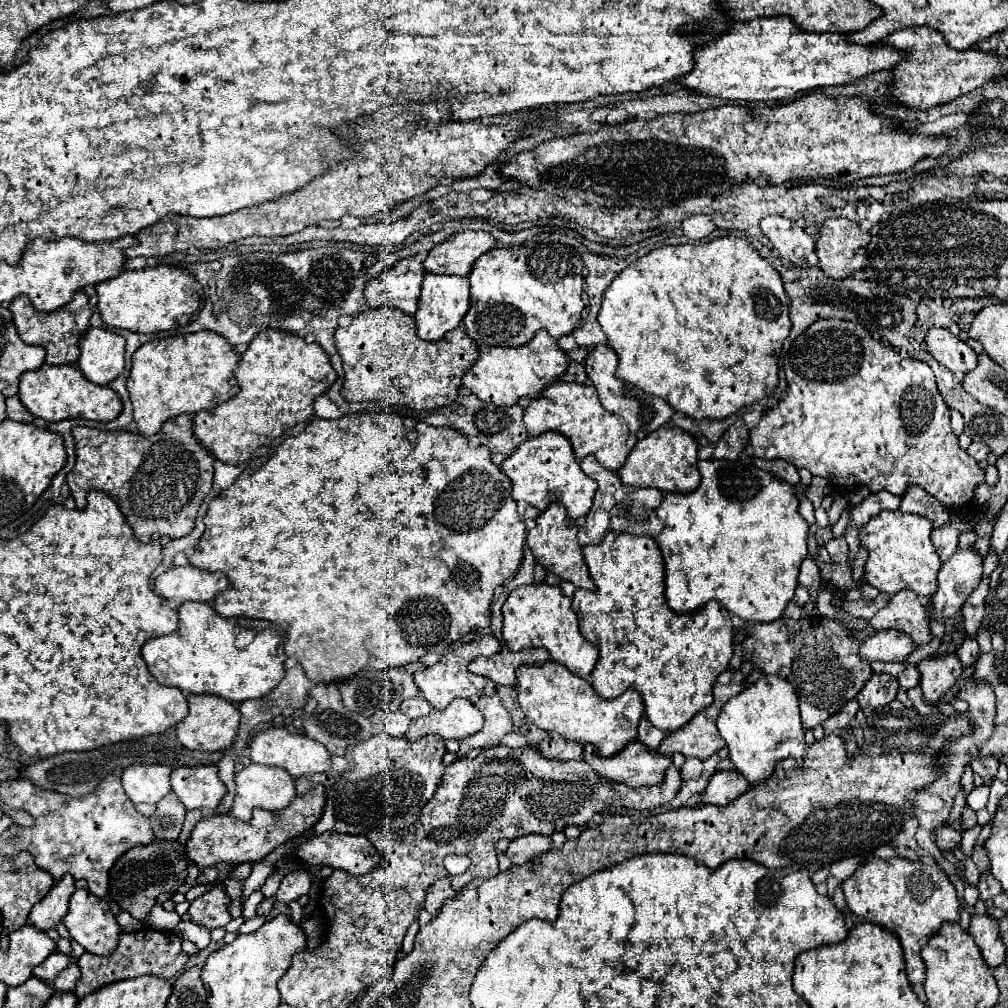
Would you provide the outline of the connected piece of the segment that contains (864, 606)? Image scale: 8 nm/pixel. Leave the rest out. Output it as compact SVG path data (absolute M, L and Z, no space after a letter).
M880 593L876 599L858 599L858 601L844 601L842 609L848 611L854 617L862 617L862 619L870 619L872 615L878 613L880 607L884 607L888 603L890 595Z

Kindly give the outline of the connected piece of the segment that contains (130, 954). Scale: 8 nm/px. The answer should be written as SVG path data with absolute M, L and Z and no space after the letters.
M140 929L134 933L122 933L118 947L112 955L98 957L92 953L84 953L78 959L82 977L80 977L74 993L76 993L76 997L84 997L84 995L100 989L102 985L122 981L122 979L134 979L134 977L142 977L142 975L156 975L162 979L172 979L188 961L188 953L182 951L180 943L182 943L182 939L176 933L172 935L165 931Z

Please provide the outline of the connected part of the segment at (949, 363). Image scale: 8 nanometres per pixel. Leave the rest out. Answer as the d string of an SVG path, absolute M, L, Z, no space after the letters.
M930 327L926 335L928 353L952 373L968 373L976 367L976 353L948 329Z

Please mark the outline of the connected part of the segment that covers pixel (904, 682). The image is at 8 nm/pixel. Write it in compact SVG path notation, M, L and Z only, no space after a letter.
M908 665L898 677L898 683L900 683L900 687L904 689L904 691L908 691L908 689L912 689L912 687L916 687L918 685L918 681L920 681L920 673L918 673L918 667L916 665Z

